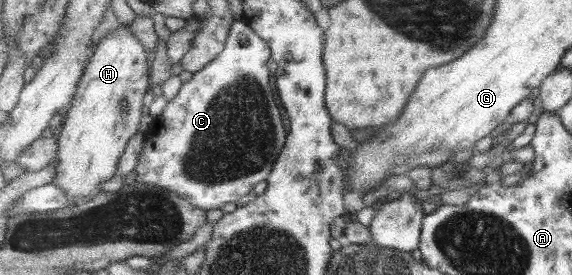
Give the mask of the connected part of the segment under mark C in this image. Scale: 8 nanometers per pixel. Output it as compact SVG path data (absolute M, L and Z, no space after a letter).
M241 17L237 19L230 28L228 43L221 55L216 60L213 60L213 63L207 65L203 71L195 73L187 83L182 84L176 97L167 102L164 112L155 119L151 128L146 129L147 136L145 136L142 155L138 158L138 165L136 166L135 183L143 187L153 187L178 193L183 201L187 200L193 206L206 211L223 208L229 202L237 202L239 198L251 194L255 184L267 181L288 139L288 125L286 125L285 113L279 97L275 96L275 90L271 86L271 70L267 68L269 58L272 59L269 44L261 39L261 36L256 33L256 29L246 20Z

